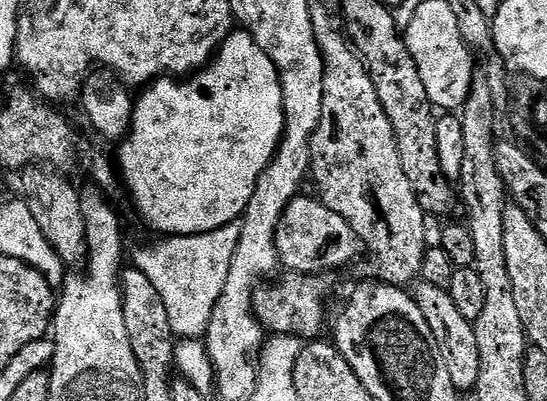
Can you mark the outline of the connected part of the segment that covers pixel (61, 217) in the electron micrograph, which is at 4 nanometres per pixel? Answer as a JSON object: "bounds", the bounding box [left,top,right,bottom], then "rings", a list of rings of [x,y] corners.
{"bounds":[19,164,88,268],"rings":[[[40,164],[19,171],[19,197],[26,204],[26,208],[30,208],[38,228],[42,228],[42,236],[46,236],[50,248],[54,248],[54,252],[63,260],[65,267],[80,268],[85,265],[88,257],[86,220],[82,216],[80,191],[75,185],[72,187],[60,174],[63,173]]]}

